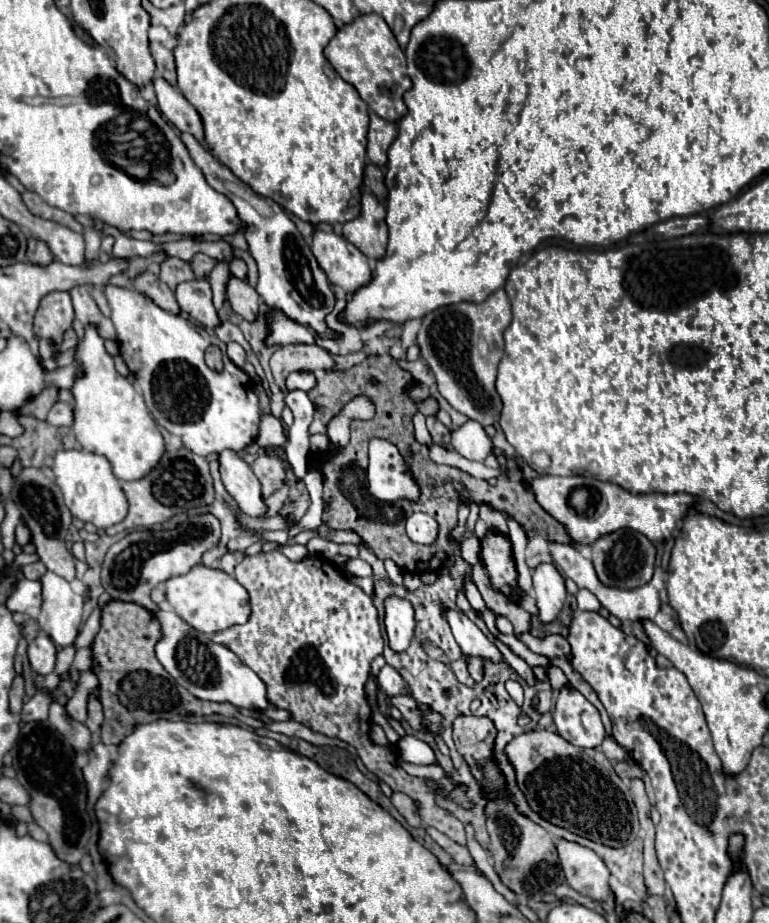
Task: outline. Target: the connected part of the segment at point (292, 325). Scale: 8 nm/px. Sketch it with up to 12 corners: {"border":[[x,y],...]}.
{"border":[[280,310],[266,312],[264,344],[312,344],[308,326],[284,318]]}

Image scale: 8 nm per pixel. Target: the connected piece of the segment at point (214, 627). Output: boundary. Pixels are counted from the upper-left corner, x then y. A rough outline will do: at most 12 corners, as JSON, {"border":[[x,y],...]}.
{"border":[[196,566],[164,582],[192,628],[244,624],[248,592],[226,572]]}

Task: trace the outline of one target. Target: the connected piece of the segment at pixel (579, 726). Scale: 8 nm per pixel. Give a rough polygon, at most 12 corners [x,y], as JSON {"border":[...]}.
{"border":[[572,686],[560,688],[554,724],[564,740],[598,748],[598,710]]}

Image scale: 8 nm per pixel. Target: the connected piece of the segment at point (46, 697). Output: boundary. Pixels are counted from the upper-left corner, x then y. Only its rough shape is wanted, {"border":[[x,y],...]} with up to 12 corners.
{"border":[[36,692],[22,708],[22,722],[48,718],[54,694]]}

